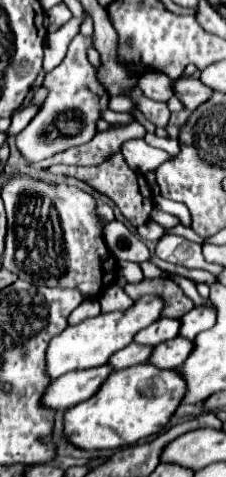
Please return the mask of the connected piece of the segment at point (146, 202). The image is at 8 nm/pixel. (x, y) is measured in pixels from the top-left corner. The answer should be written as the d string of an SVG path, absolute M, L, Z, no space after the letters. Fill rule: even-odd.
M117 153L113 155L111 159L107 159L105 163L101 165L95 165L95 167L69 167L69 165L51 165L47 167L47 173L55 173L55 175L69 175L69 177L77 177L81 181L85 181L87 185L91 185L95 191L107 195L123 213L123 217L133 225L133 227L139 227L143 223L149 221L149 215L151 215L151 209L153 209L153 197L149 193L149 187L143 187L139 185L139 173L129 169L129 165L125 163L123 155Z

